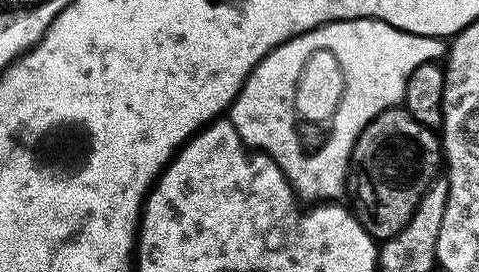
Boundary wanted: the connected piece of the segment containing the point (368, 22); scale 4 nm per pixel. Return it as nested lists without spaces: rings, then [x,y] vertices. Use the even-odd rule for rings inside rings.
[[[353,18],[350,22],[327,22],[325,26],[317,26],[307,34],[301,34],[295,38],[289,38],[284,44],[280,44],[260,60],[260,64],[246,77],[246,83],[242,86],[242,91],[235,96],[234,102],[228,111],[228,120],[236,128],[236,132],[246,143],[247,147],[257,148],[261,153],[266,154],[284,172],[284,176],[289,180],[294,188],[294,193],[299,199],[314,198],[310,200],[338,200],[347,193],[348,171],[350,169],[350,154],[354,151],[356,140],[360,132],[380,112],[393,110],[399,105],[404,96],[404,88],[408,84],[408,76],[420,68],[420,64],[441,59],[447,53],[448,46],[443,39],[432,36],[416,36],[403,30],[392,28],[386,22],[380,22],[377,18]]]

